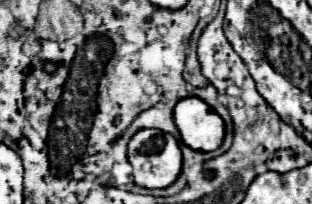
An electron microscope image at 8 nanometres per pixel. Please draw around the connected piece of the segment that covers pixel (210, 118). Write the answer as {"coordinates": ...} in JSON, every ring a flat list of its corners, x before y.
{"coordinates":[[183,98,173,110,181,140,191,150,213,152,223,142,223,120,199,98]]}

